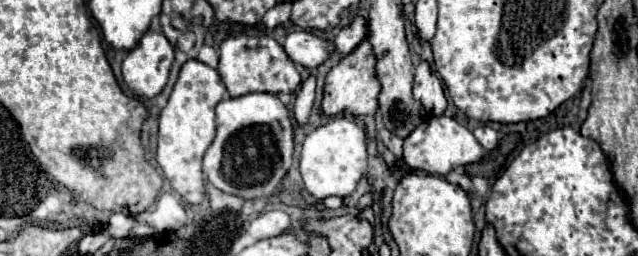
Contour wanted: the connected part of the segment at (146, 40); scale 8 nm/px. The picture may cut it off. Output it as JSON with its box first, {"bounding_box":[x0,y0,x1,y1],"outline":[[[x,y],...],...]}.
{"bounding_box":[122,29,174,99],"outline":[[[148,29],[122,63],[124,81],[134,93],[152,99],[164,89],[172,61],[174,47],[166,35]]]}

